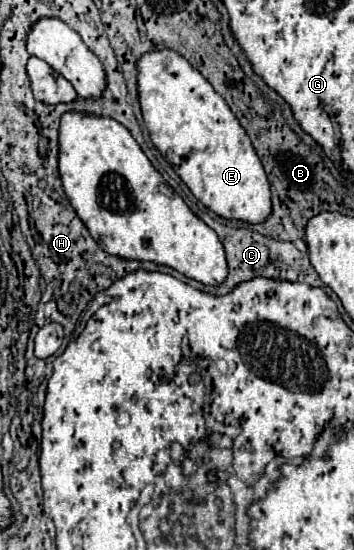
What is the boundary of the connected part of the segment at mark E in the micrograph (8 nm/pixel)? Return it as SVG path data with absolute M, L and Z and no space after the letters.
M154 50L144 54L138 62L138 98L144 116L144 124L150 132L150 140L160 152L170 152L168 160L182 182L190 188L190 192L212 212L222 218L236 218L250 224L264 222L270 212L270 184L266 172L262 168L260 158L256 156L252 142L238 118L226 104L226 100L212 88L212 84L178 52L174 50Z

